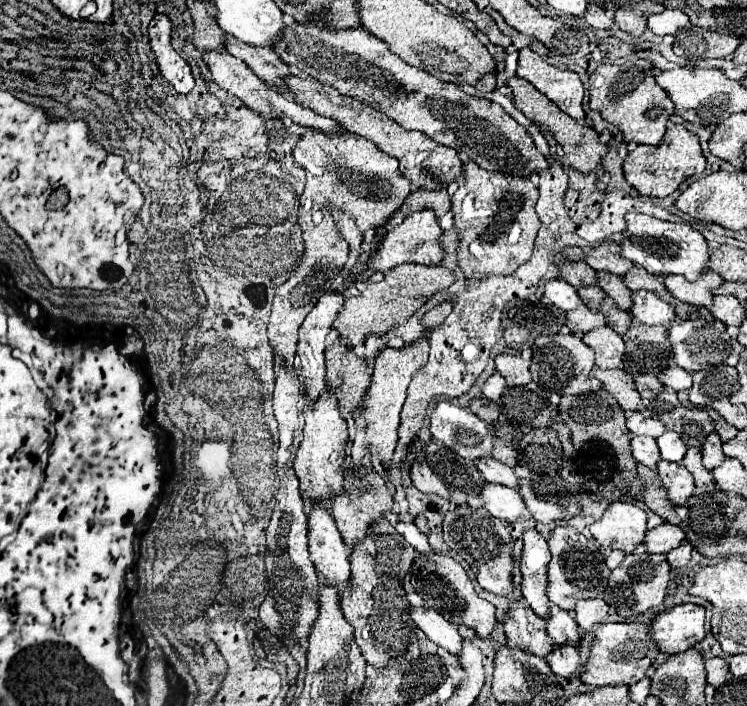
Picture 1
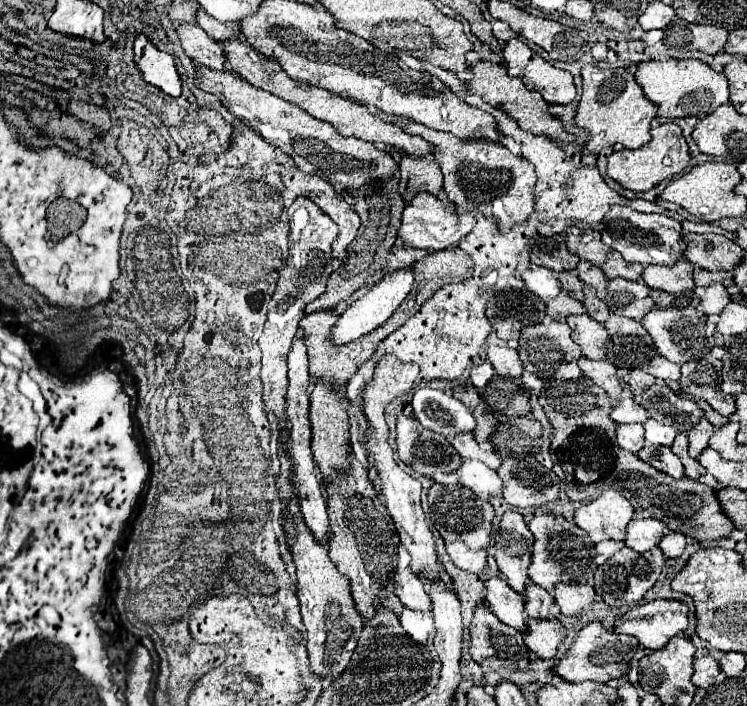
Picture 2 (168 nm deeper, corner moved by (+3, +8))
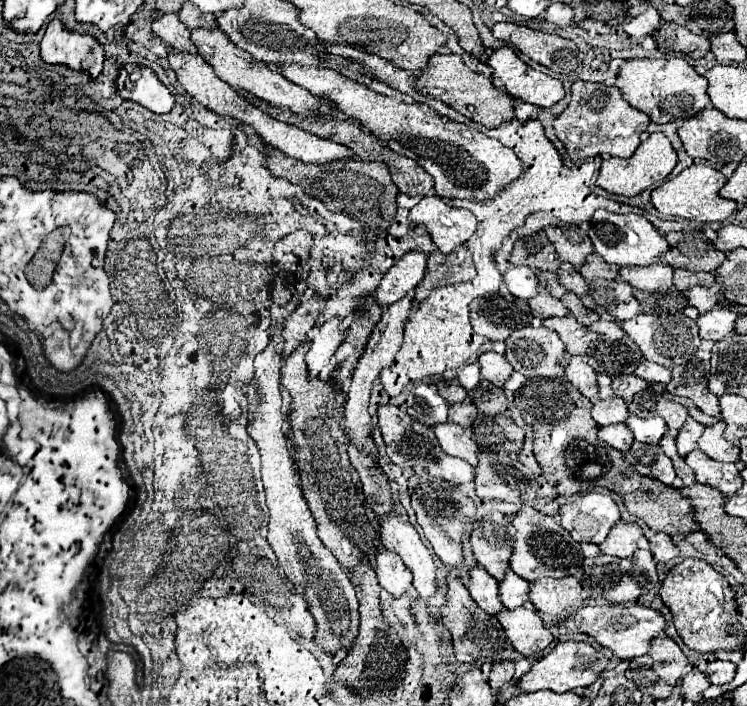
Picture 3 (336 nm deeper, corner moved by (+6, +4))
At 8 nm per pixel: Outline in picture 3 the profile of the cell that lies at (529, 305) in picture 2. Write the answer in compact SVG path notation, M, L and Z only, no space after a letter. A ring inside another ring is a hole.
M508 292L482 296L470 304L472 328L488 340L506 340L514 328L530 324L532 318L528 302Z

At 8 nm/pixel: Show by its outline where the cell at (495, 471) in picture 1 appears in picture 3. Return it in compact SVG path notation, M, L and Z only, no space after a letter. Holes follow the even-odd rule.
M452 422L446 424L438 424L434 426L434 432L438 436L438 442L442 446L442 450L448 456L456 456L456 458L464 458L468 460L472 466L478 464L478 446L476 442L458 426Z

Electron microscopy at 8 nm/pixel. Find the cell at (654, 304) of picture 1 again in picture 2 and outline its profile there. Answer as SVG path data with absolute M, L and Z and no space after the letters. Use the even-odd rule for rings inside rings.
M613 278L607 282L605 304L613 314L633 320L641 320L639 316L645 316L655 308L655 302L649 296L649 288L641 280L625 278Z

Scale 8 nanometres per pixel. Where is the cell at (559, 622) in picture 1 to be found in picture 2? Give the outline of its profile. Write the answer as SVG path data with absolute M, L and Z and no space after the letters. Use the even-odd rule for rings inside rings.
M531 580L525 584L523 596L525 596L525 612L533 618L547 618L551 614L551 606L555 608L553 596L545 588L533 584Z

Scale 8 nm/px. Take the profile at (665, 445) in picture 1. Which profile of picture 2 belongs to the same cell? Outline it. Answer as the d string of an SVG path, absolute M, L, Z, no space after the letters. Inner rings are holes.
M649 418L645 424L645 442L649 444L661 444L661 446L669 446L673 444L675 436L677 436L677 430L673 426L665 426L653 418Z

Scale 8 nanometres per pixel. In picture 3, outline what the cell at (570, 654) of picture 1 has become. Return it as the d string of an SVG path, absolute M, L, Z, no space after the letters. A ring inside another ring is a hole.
M518 608L518 610L502 610L498 614L500 624L506 630L506 636L510 638L512 646L522 654L522 656L534 656L544 652L554 636L542 622L542 618L528 608Z

